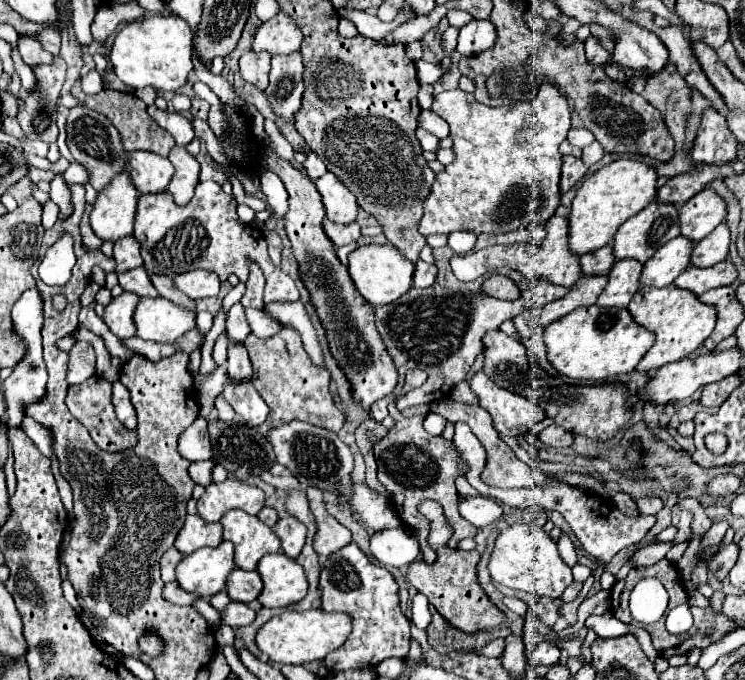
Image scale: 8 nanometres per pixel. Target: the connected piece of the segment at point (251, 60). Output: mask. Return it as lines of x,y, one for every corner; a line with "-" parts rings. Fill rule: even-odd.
247,51
241,59
239,59
239,73
245,81
253,83
257,89
267,89
269,81
269,53
255,53
255,51

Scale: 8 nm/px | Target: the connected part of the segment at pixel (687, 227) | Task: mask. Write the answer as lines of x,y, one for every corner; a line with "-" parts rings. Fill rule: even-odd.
707,187
695,197
691,197
687,205
679,207
681,235
697,243
703,237
707,237
719,223
723,223
725,215
727,215
725,201

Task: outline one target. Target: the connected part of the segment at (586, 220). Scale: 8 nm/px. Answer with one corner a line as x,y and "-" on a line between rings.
619,159
613,161
599,171
595,171
591,177
587,177
571,203
569,213
569,249
573,255
581,257
585,253
593,253
607,243
611,243
611,237
617,233
619,225
625,223
629,217
645,209
657,193
657,173
653,167
647,167
639,161
631,159

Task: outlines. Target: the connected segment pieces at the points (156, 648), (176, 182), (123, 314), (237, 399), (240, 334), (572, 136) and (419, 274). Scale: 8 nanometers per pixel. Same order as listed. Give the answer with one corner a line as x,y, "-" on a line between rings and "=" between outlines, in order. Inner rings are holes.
145,635
143,639
141,639
141,649
147,653
147,655
151,655
151,657
155,657
155,655
159,655
161,653
161,649
163,649
163,645
159,643
159,637
155,635
=
173,147
169,153
169,161
175,167
175,175
167,187
167,191
173,195
177,205
187,205
193,197
193,189
199,181
199,163
195,157
187,153
185,147
=
123,293
121,297
115,297
105,307
103,321
109,327
109,331
119,337
119,341
125,341
135,335
133,311
135,311
137,303
139,303
139,297
135,293
=
229,381
223,391
223,397
235,409
235,413
241,415
249,425
261,425
269,415
267,403
259,397
253,383
231,383
=
241,303
232,306
226,317
226,334
233,343
243,343
245,337
251,333
247,319
245,319
245,309
=
573,127
573,129
569,129
567,141
569,141
571,145
585,147
585,145
591,145
591,143
595,141
595,137
589,133
589,129
583,129
583,127
=
421,259
415,263
415,273
413,273
413,285
415,287
433,285
435,277
437,277
437,267
435,265
429,265
429,263
421,261

